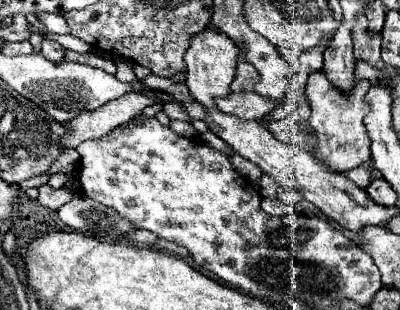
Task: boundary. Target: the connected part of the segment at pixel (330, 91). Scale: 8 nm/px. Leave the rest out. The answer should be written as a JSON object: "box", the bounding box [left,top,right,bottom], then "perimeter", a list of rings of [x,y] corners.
{"box":[306,70,370,172],"perimeter":[[[316,70],[308,76],[306,82],[306,96],[310,100],[312,116],[308,126],[316,134],[316,152],[324,158],[332,170],[346,172],[370,160],[368,148],[368,134],[364,128],[364,116],[370,112],[370,104],[366,102],[366,94],[370,88],[370,80],[356,80],[352,92],[342,92],[336,88],[324,74],[324,70]]]}

